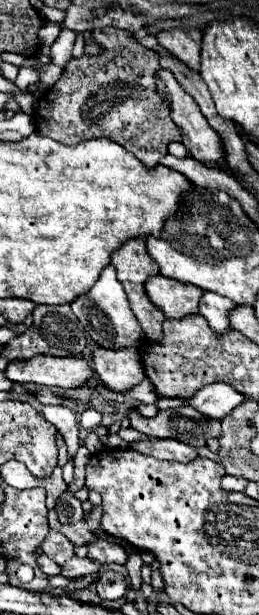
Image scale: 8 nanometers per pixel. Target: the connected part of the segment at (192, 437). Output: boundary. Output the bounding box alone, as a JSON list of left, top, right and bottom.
[130,407,220,447]

